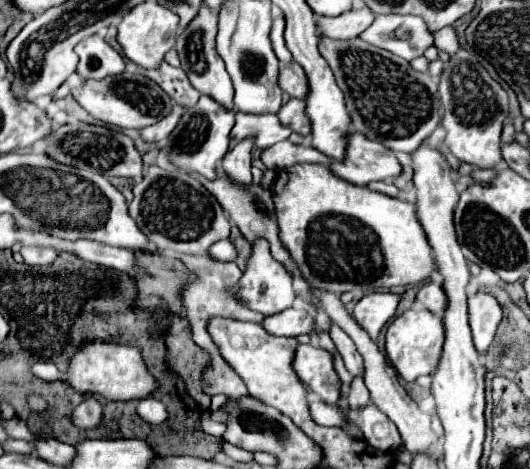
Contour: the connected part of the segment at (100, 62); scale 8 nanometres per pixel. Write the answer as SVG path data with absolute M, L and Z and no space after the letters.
M97 34L81 40L75 46L75 52L79 56L77 74L83 80L103 80L125 72L125 62L121 56Z

